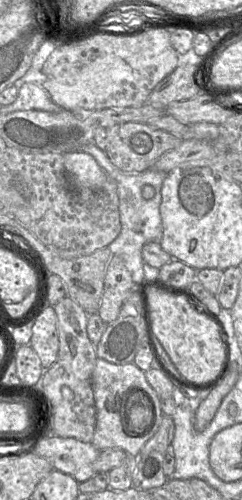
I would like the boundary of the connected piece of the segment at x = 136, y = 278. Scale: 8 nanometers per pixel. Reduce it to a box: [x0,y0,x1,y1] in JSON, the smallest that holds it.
[78,143,168,287]

